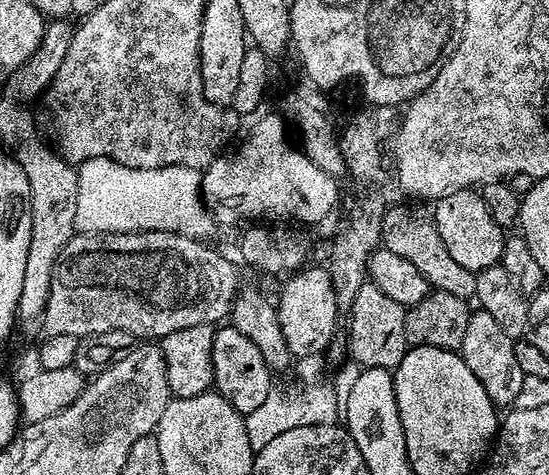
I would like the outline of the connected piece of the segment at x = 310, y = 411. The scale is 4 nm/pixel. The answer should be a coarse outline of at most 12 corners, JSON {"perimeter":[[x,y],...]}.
{"perimeter":[[322,353],[296,359],[306,383],[273,388],[244,427],[254,453],[302,425],[337,424],[340,400]]}

